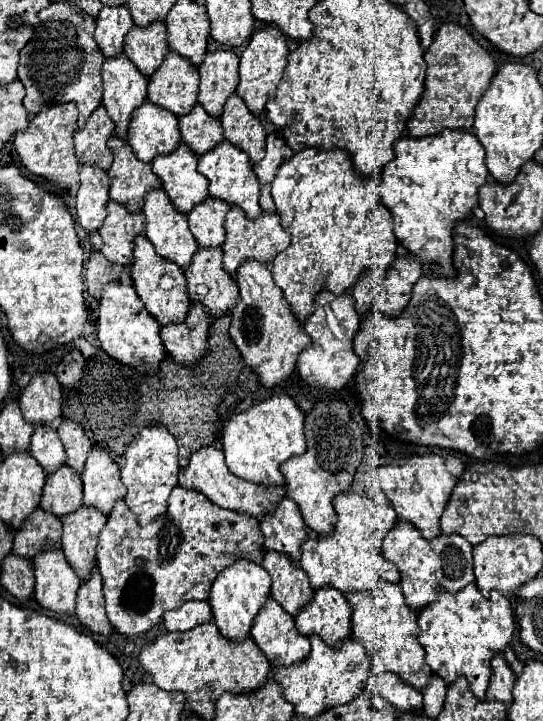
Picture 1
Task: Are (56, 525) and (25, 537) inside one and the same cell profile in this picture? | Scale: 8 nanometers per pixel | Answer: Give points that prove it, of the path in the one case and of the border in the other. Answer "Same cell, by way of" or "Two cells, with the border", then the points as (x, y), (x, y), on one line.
Same cell, by way of (43, 525), (39, 537)

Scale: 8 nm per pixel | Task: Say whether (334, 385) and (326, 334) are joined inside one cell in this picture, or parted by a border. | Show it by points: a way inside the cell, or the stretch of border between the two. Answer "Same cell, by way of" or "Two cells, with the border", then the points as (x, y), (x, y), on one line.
Same cell, by way of (331, 376), (326, 355)

